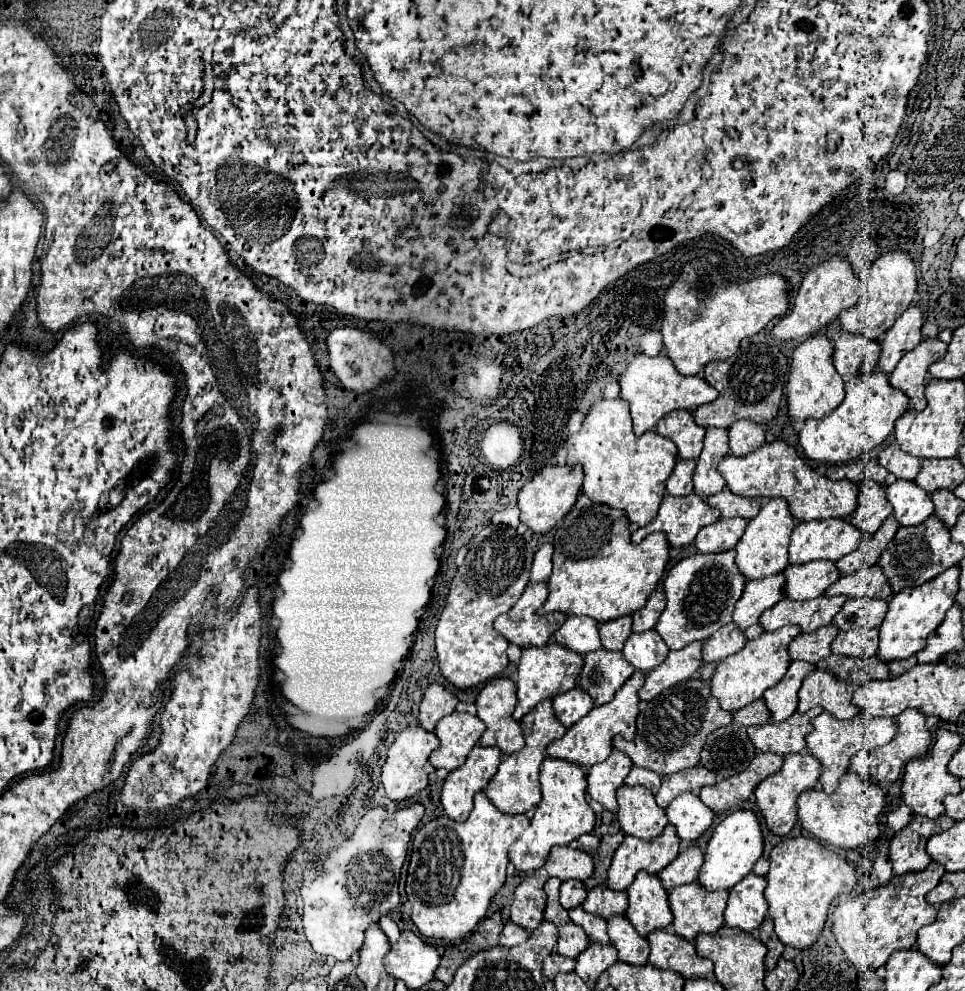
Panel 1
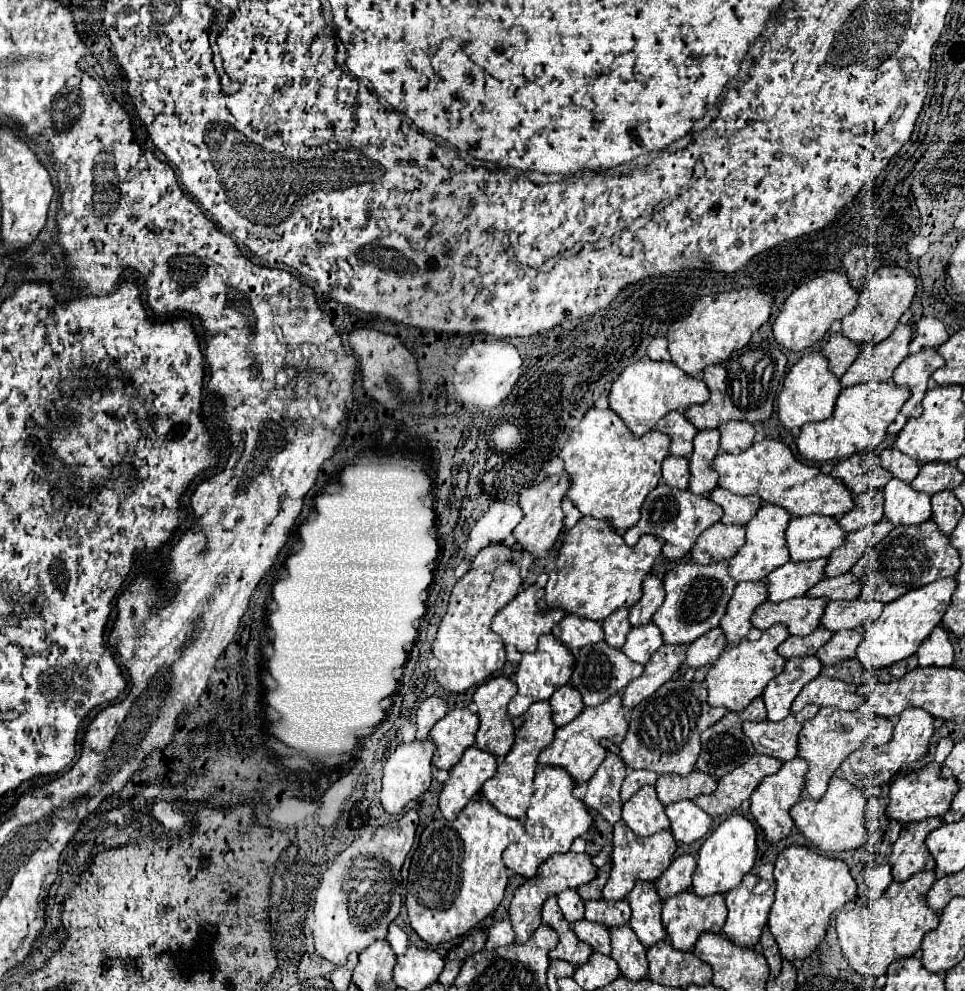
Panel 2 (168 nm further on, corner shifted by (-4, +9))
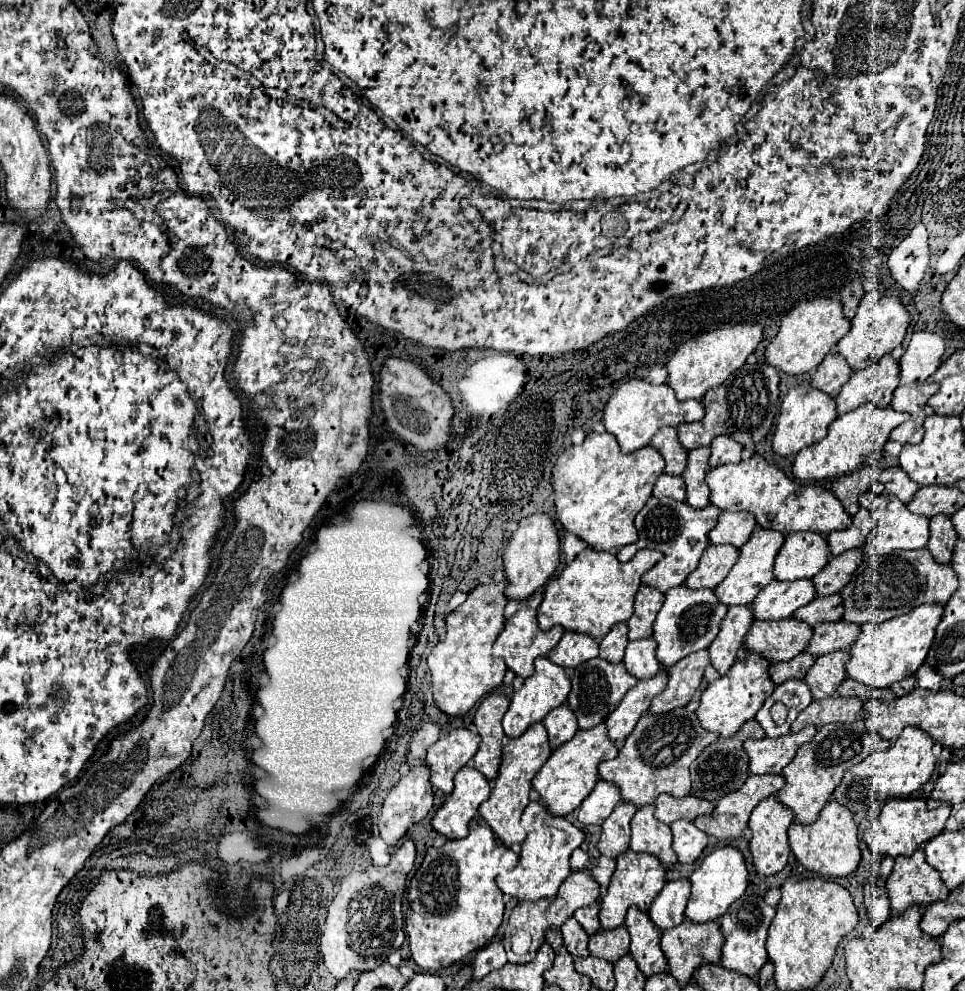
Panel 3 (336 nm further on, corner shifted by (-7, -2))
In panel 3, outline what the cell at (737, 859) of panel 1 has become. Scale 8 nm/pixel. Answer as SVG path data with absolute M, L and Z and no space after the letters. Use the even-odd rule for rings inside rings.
M723 846L713 850L709 856L701 860L701 864L695 868L695 872L689 876L691 882L691 896L685 908L685 918L691 922L711 922L719 920L727 908L745 892L747 888L747 868L741 852L731 846Z

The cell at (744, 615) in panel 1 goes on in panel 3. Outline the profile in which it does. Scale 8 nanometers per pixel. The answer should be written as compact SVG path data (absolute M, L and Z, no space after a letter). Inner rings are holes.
M733 606L727 610L717 638L707 648L711 664L721 676L733 666L735 654L743 646L743 638L751 624L753 624L753 614L749 606Z

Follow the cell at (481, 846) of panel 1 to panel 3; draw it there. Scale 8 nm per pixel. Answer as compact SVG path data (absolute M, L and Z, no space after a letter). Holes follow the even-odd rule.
M481 816L469 824L469 836L447 840L441 848L429 848L421 868L411 878L409 916L405 932L415 964L437 972L463 960L469 952L483 948L503 920L503 894L495 884L505 848L495 842L491 828Z

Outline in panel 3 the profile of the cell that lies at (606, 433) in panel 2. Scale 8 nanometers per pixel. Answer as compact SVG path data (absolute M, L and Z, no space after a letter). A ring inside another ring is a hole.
M591 432L581 446L561 452L551 470L557 520L593 550L613 550L633 544L637 540L633 518L651 498L655 478L663 468L665 462L651 444L623 454L613 434Z

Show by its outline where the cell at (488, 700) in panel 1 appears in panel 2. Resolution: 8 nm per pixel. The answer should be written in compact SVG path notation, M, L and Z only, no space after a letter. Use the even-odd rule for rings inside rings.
M490 677L484 681L476 693L474 693L474 703L478 705L478 717L480 717L480 729L476 735L476 745L482 751L494 753L498 757L504 757L512 745L514 745L514 725L512 719L508 717L508 703L516 695L516 683L506 679L506 677Z

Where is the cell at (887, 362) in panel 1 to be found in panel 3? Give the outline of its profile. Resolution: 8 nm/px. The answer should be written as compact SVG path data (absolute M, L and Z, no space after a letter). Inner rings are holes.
M887 354L875 366L867 370L853 372L849 382L841 388L837 396L837 416L847 414L863 404L889 406L893 390L899 386L899 364Z

